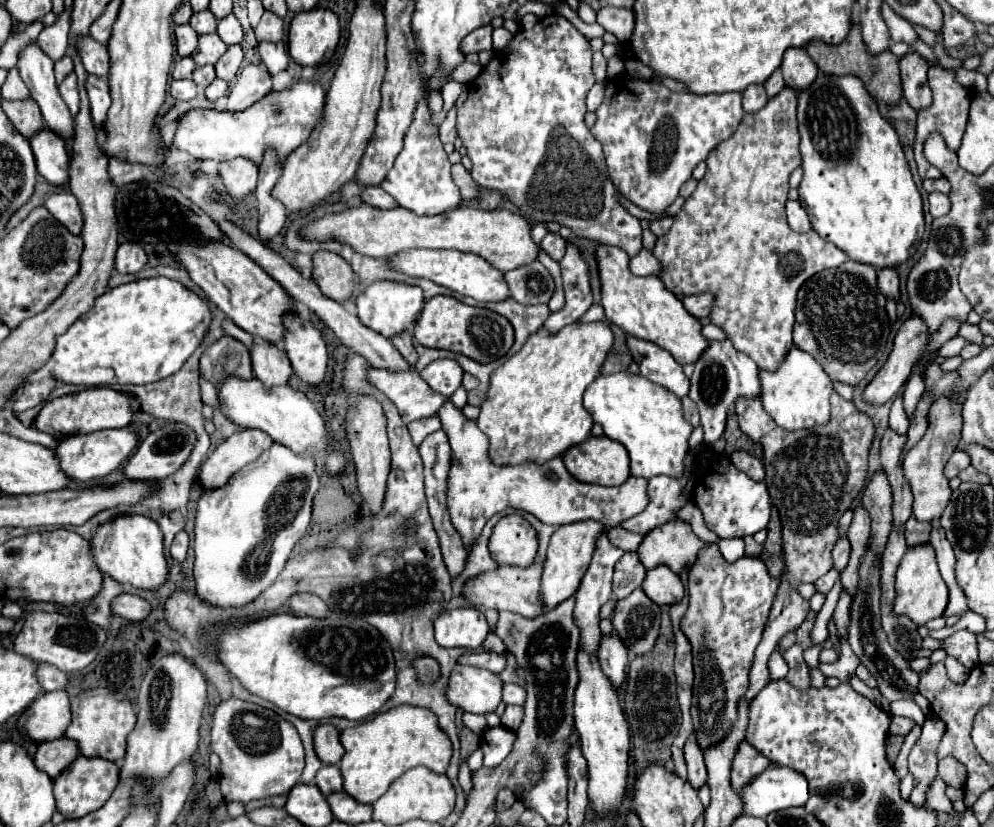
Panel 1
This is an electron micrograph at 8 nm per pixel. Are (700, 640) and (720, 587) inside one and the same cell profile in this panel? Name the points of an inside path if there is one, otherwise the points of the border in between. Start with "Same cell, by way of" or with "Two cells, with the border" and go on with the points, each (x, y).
Same cell, by way of (699, 639), (704, 623)

